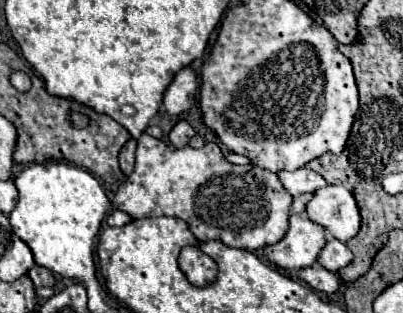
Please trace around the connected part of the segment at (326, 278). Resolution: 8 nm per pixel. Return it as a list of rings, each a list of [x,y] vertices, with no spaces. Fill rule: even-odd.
[[[313,266],[301,268],[301,270],[297,272],[297,276],[299,276],[303,282],[307,282],[313,290],[317,290],[317,292],[331,294],[331,292],[337,292],[337,288],[339,288],[337,276],[335,276],[333,272],[329,272],[329,270],[325,270],[325,268],[321,268],[321,266],[319,266],[319,270],[313,268]]]

